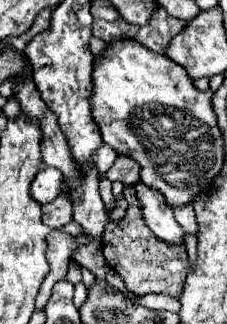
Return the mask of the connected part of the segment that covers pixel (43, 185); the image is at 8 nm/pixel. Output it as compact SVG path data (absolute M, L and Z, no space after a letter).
M43 167L35 175L35 181L31 183L31 197L35 197L35 201L39 201L39 205L45 205L59 195L61 183L63 183L63 175L59 169Z

